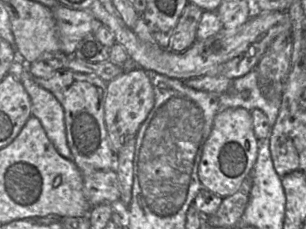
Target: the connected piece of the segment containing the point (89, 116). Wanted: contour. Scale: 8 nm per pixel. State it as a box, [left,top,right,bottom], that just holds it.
[34,69,115,172]

